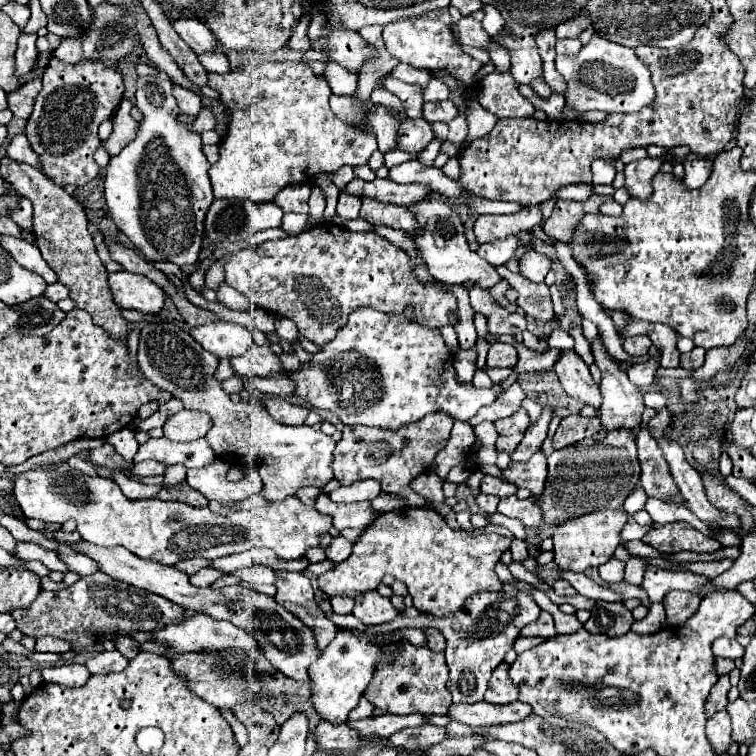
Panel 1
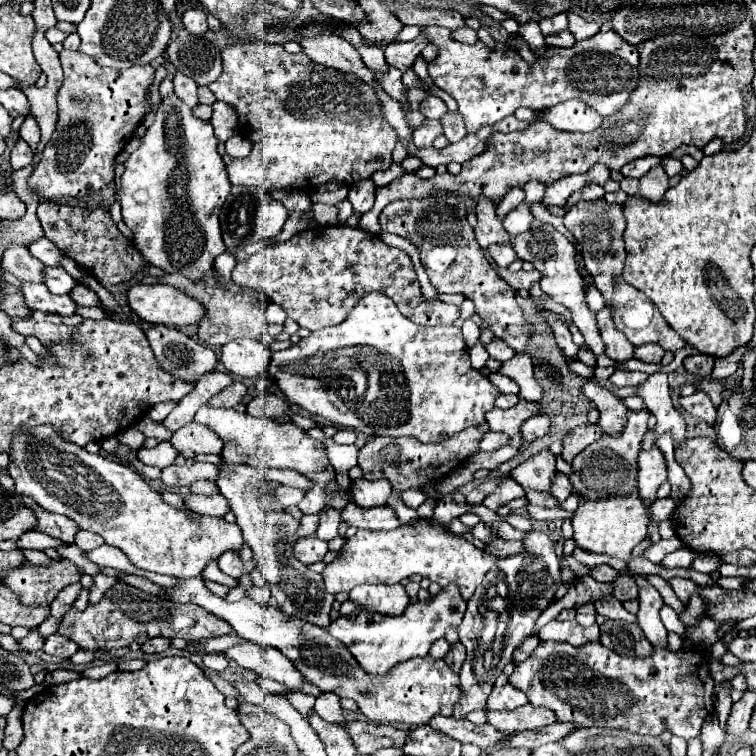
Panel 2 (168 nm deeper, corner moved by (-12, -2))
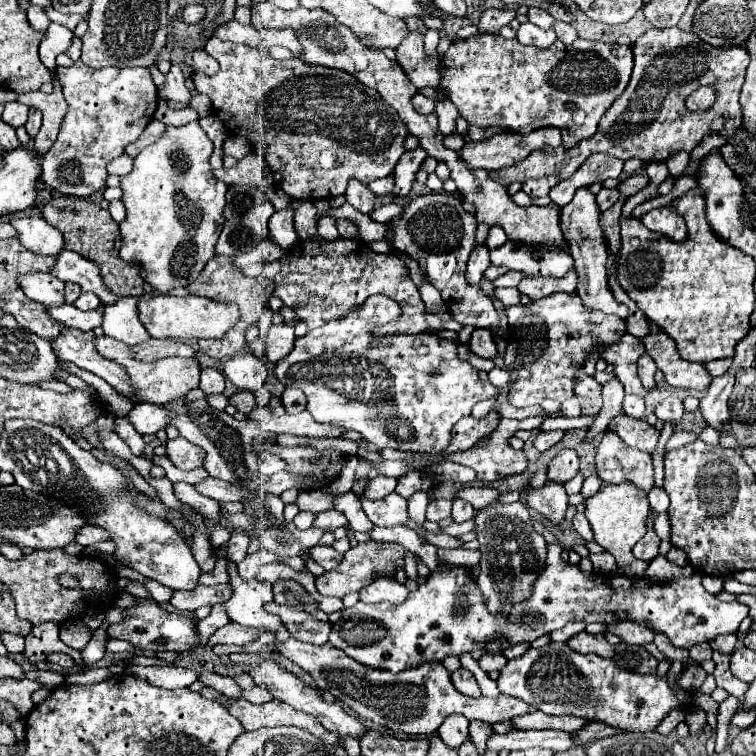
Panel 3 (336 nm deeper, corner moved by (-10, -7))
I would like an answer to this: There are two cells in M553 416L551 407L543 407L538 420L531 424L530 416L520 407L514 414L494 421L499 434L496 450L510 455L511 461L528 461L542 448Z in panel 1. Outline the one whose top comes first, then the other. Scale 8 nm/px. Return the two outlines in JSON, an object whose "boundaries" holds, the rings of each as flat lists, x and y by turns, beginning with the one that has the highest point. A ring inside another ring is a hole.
{"boundaries":[[[522,407,514,414,494,421,496,432,499,434,495,446,498,453,513,454,524,439,526,430,531,426,530,421,530,416]],[[543,407,538,420,528,427,524,439,510,455,511,461,528,461,536,452,542,448,542,443,548,434,550,422,555,416,551,407]]]}

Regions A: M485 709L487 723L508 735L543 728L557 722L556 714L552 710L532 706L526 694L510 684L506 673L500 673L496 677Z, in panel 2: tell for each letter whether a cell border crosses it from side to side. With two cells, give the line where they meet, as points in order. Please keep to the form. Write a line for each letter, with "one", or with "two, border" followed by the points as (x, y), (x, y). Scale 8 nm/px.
A: two, border (529, 703), (520, 705), (515, 709), (486, 710)

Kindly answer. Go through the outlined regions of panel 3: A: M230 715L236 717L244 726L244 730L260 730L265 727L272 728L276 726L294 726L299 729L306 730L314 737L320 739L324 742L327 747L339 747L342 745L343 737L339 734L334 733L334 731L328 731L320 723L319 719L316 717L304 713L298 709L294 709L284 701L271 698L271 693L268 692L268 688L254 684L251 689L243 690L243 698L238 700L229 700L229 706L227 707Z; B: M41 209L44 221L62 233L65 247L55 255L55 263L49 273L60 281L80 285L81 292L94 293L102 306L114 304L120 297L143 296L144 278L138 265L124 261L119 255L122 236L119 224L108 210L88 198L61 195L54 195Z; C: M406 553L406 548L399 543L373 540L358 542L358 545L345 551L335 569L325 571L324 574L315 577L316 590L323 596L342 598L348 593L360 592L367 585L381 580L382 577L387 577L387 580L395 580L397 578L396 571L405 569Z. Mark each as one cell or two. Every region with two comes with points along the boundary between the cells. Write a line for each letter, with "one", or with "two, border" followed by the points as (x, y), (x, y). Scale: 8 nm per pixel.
A: two, border (243, 698), (256, 703), (271, 699)
B: two, border (65, 248), (73, 250), (93, 262), (97, 266), (102, 283), (117, 297)
C: one

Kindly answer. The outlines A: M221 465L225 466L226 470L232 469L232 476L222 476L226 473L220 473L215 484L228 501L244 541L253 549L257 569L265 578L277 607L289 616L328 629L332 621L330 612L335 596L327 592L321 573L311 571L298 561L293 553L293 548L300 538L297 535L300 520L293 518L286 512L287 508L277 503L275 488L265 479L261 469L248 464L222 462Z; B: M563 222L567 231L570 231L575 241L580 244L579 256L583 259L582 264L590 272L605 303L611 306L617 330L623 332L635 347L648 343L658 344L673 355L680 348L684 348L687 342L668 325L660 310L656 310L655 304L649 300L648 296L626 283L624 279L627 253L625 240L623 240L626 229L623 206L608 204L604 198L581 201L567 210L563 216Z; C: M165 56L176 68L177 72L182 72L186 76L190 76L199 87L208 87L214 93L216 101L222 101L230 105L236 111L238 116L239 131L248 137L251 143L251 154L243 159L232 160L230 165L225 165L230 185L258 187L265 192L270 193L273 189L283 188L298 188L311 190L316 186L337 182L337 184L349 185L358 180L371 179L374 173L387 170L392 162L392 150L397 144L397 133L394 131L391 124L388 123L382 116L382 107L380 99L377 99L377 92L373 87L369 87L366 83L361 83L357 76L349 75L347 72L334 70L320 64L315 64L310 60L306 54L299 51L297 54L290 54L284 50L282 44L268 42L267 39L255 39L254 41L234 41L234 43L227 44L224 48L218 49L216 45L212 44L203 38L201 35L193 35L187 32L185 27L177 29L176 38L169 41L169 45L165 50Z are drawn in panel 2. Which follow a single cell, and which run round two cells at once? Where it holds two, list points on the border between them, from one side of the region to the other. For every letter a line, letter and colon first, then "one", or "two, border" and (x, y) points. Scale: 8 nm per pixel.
A: one
B: one
C: two, border (221, 49), (222, 70), (219, 76), (208, 86)

